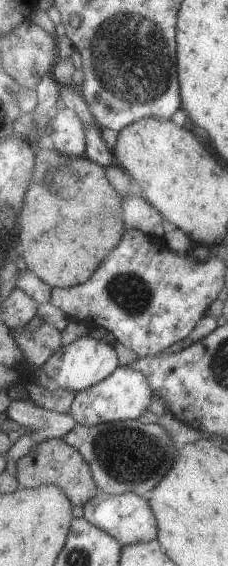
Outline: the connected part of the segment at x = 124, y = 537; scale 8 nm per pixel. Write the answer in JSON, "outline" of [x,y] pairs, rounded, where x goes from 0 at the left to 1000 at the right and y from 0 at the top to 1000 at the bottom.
{"outline":[[[592,869],[539,873],[434,871],[368,892],[368,915],[417,931],[491,945],[535,963],[658,958],[693,952],[689,919],[649,883]]]}

